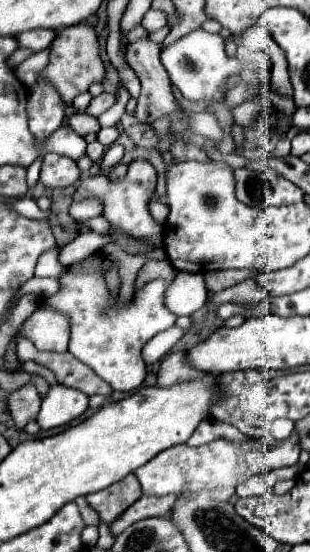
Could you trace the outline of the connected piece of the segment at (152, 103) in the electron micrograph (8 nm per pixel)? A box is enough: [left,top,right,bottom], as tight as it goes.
[126,37,178,123]

